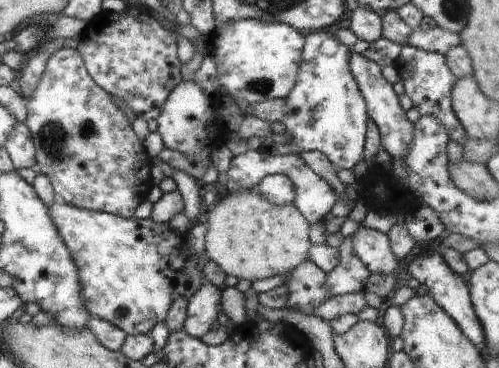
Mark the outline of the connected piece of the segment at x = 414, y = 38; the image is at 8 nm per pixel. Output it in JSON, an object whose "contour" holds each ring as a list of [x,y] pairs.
{"contour":[[[439,26],[424,31],[420,28],[413,28],[407,42],[412,47],[444,55],[452,48],[461,45],[459,33],[445,30]]]}

